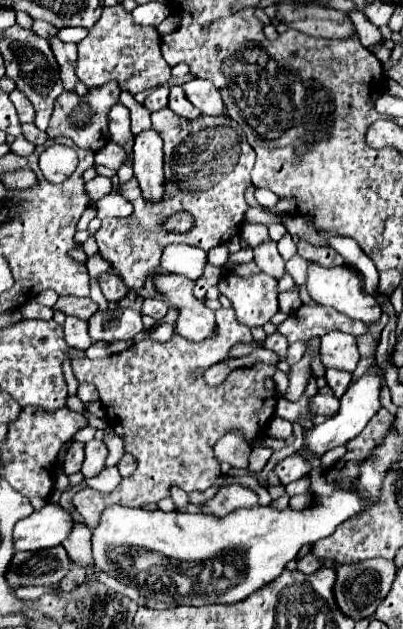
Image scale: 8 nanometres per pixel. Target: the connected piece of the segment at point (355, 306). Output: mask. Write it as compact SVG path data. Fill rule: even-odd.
M309 265L309 275L307 275L307 291L311 299L319 305L329 305L335 311L347 315L349 319L357 319L363 323L377 323L381 317L381 305L377 303L375 297L367 295L363 289L363 275L357 273L351 267L337 267L337 269L325 269L317 265Z

